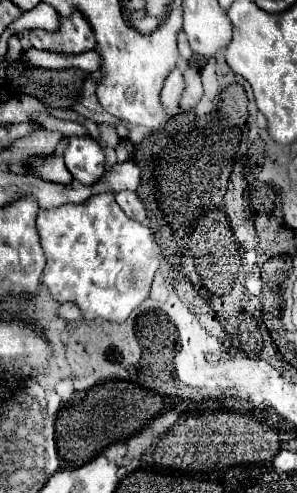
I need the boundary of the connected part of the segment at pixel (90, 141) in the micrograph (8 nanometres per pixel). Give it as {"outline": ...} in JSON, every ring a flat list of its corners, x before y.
{"outline":[[69,137,65,165,83,185,93,185,105,175,105,155,93,137]]}

